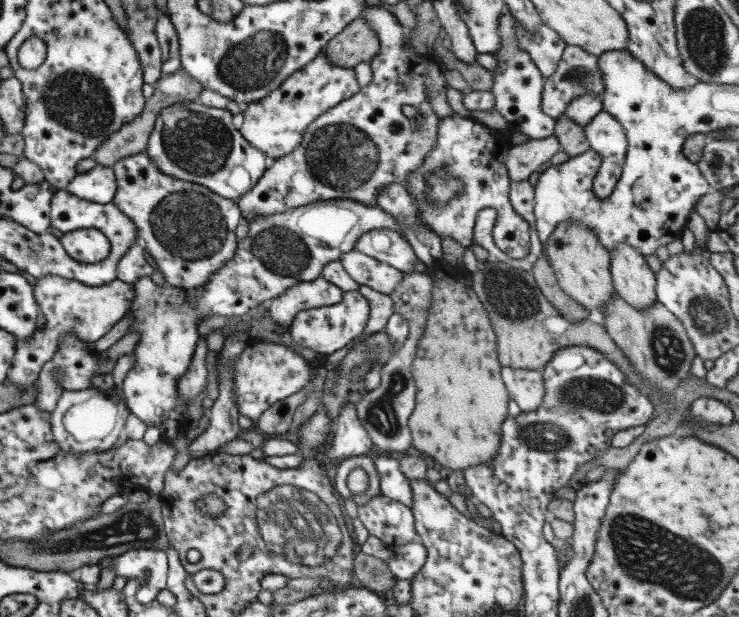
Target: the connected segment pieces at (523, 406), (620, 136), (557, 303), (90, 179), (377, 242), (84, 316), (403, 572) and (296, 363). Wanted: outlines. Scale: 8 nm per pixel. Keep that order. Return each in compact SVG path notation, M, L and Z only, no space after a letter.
M501 368L501 378L505 382L509 398L519 406L521 414L535 412L539 406L543 406L545 384L541 370L531 372L531 370Z
M605 110L599 112L583 130L591 150L599 156L599 168L593 178L593 194L609 196L621 176L627 156L625 130Z
M541 256L529 272L533 274L533 280L545 300L559 312L559 316L563 316L565 322L579 322L589 318L589 310L573 304L573 300L569 300L569 296L565 296L565 292L559 288L555 272L545 256Z
M95 166L85 174L77 174L67 184L67 192L75 194L83 200L91 200L91 202L99 202L99 204L111 204L115 192L117 192L117 182L115 182L111 168Z
M375 228L365 232L357 242L355 250L363 252L383 264L389 264L403 274L413 272L415 264L419 262L417 254L413 252L411 244L393 228Z
M45 274L41 278L35 278L33 298L35 298L35 304L39 306L37 312L43 316L45 324L43 324L43 328L35 328L31 336L15 338L13 362L11 362L11 368L3 382L11 382L19 392L31 388L35 384L35 380L39 378L43 364L47 360L51 360L51 356L55 354L59 336L65 330L73 328L79 338L83 338L91 344L91 342L99 340L103 334L107 334L113 328L113 324L119 322L129 312L129 308L133 304L133 296L135 296L135 286L121 282L121 280L113 280L103 286L85 286L77 280L61 278L55 274Z
M421 542L405 544L399 548L391 548L391 556L387 558L387 568L395 576L395 580L411 580L421 566L425 564L427 550Z
M247 344L247 348L237 358L233 368L233 388L235 388L235 402L239 414L247 418L259 418L265 410L269 410L279 400L287 400L295 392L301 392L313 378L313 366L299 354L291 352L287 346L281 344Z

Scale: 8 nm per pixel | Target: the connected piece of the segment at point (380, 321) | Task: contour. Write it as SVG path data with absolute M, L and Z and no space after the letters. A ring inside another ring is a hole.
M359 284L357 292L361 292L361 296L369 302L369 320L367 320L367 326L365 326L365 332L361 336L367 336L371 332L379 332L387 326L387 320L395 314L393 310L393 298L391 296L385 296L365 284Z

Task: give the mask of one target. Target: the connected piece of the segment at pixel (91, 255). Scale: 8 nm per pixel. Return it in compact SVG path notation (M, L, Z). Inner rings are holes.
M79 228L71 232L63 232L59 242L73 260L83 262L83 264L101 262L109 256L109 250L111 250L107 236L93 228Z

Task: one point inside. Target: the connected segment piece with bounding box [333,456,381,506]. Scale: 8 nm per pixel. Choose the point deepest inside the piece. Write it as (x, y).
(344, 469)

